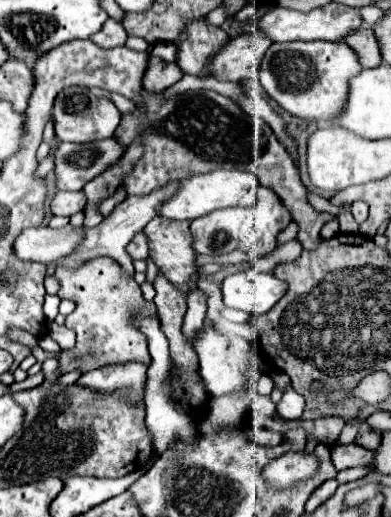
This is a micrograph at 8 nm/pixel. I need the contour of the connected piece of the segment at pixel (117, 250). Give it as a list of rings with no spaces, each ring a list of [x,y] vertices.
[[[170,182],[170,184],[166,184],[164,188],[154,190],[154,192],[148,194],[148,196],[130,196],[130,198],[126,198],[120,206],[116,206],[116,208],[112,210],[112,214],[110,214],[108,218],[102,220],[102,224],[98,224],[98,226],[94,226],[94,228],[86,228],[86,226],[84,226],[84,238],[82,238],[80,246],[78,246],[70,256],[64,256],[62,260],[56,260],[54,264],[56,264],[56,266],[66,266],[66,268],[78,268],[78,264],[84,264],[84,262],[94,260],[94,258],[108,256],[108,258],[116,260],[116,262],[122,266],[122,270],[124,270],[124,274],[126,274],[128,278],[134,278],[132,258],[130,258],[130,254],[126,252],[126,246],[128,246],[128,242],[134,238],[134,234],[140,232],[140,230],[144,230],[144,226],[150,222],[150,218],[156,216],[156,206],[158,206],[160,202],[164,202],[164,200],[174,192],[174,188],[178,188],[178,182]]]

